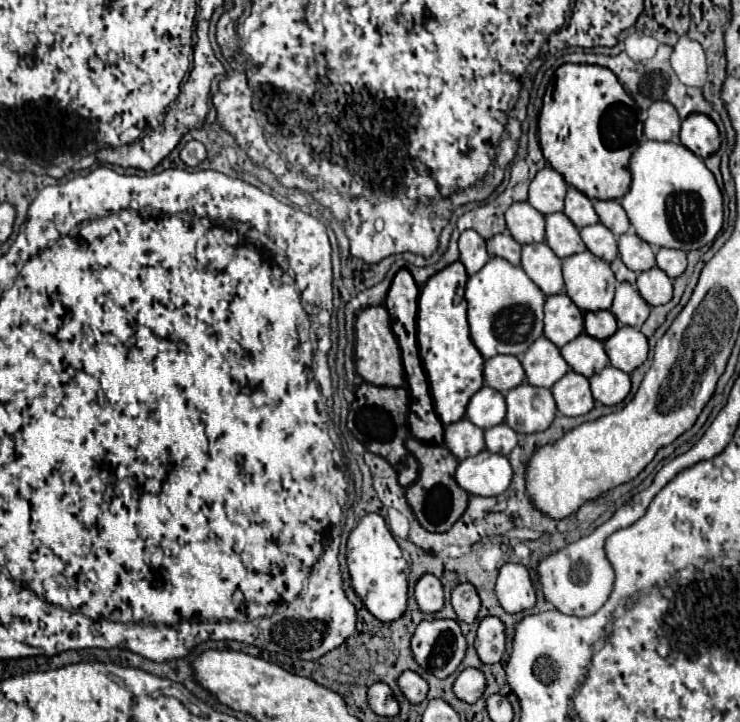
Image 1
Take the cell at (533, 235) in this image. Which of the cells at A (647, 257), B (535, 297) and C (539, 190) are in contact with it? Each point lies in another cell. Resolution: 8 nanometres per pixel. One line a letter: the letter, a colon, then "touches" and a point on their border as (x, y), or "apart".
A: apart
B: apart
C: touches (535, 209)

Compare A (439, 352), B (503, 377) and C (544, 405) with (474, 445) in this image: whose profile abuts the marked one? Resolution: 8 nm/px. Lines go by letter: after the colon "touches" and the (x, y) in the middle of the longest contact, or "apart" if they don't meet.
A: touches (454, 422)
B: apart
C: apart

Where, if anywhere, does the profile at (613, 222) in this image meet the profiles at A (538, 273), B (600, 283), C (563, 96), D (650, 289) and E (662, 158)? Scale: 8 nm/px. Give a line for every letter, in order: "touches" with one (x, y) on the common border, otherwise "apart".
A: apart
B: apart
C: touches (606, 199)
D: apart
E: touches (625, 213)

